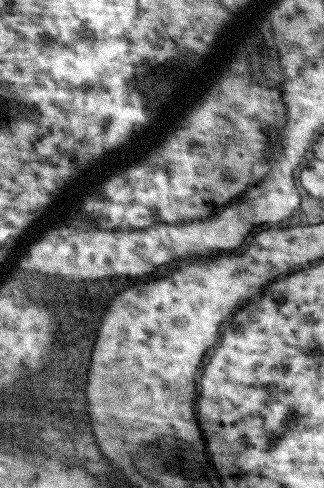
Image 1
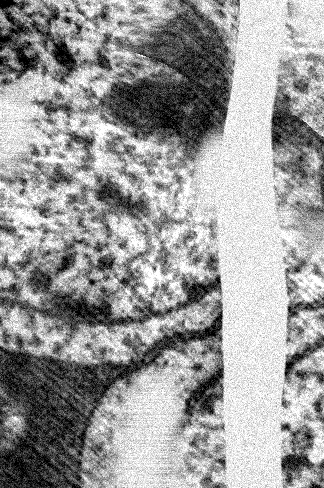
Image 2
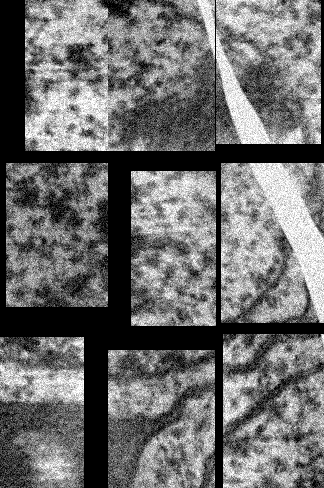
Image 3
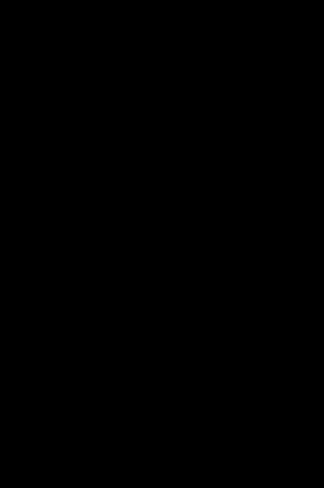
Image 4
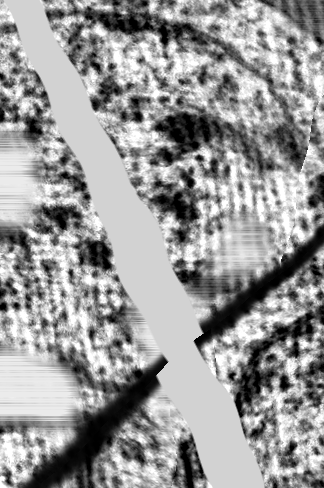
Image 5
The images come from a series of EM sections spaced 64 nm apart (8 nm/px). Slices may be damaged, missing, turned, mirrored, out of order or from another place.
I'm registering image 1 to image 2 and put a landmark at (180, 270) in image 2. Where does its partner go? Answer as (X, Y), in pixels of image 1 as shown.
(188, 178)

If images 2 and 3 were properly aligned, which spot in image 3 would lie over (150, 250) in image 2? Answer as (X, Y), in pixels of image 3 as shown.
(201, 284)

